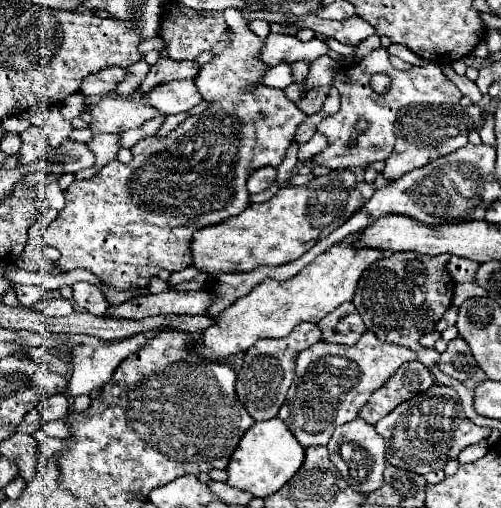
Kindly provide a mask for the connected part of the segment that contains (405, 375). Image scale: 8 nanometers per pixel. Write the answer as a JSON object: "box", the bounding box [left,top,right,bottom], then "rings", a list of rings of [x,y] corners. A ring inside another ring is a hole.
{"box":[359,361,433,425],"rings":[[[419,361],[403,363],[401,369],[397,369],[391,375],[391,381],[387,381],[383,389],[377,389],[371,395],[367,405],[359,411],[359,417],[375,425],[381,417],[391,413],[399,403],[415,397],[419,391],[425,391],[431,385],[433,377],[425,365],[421,365]]]}

